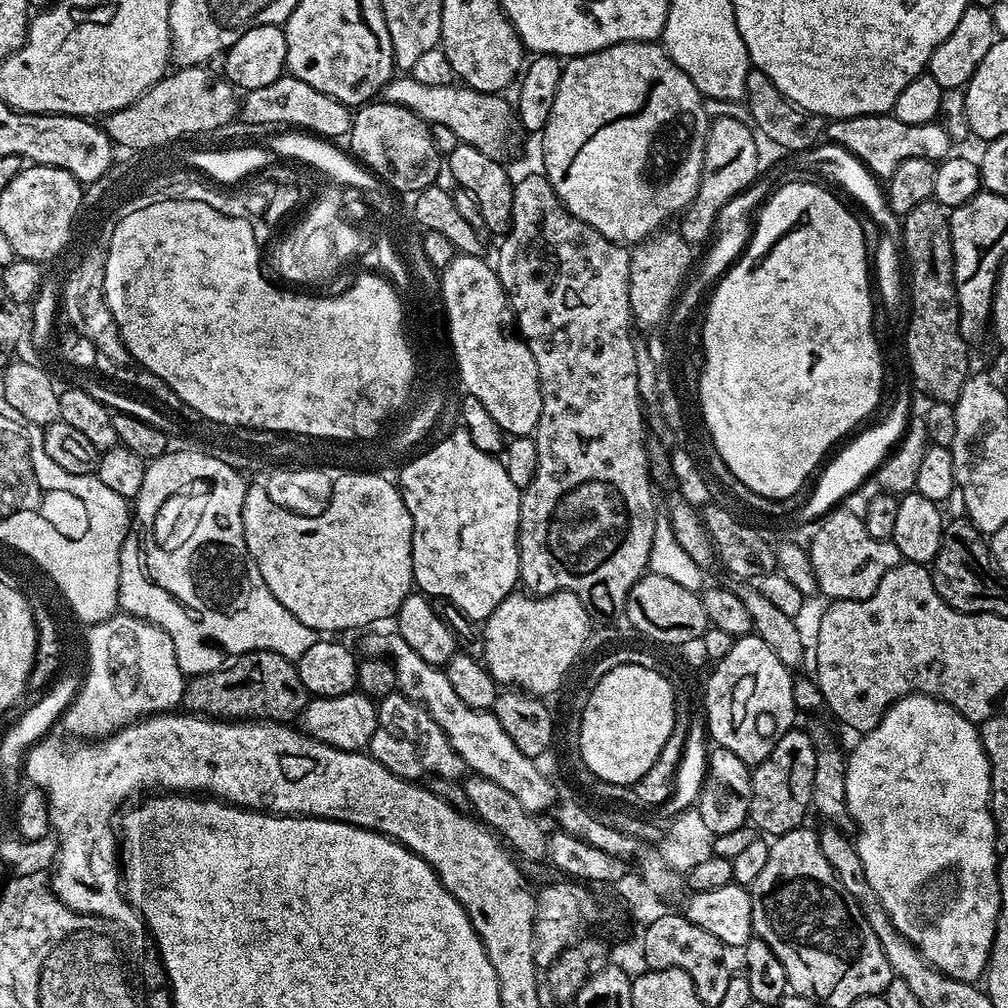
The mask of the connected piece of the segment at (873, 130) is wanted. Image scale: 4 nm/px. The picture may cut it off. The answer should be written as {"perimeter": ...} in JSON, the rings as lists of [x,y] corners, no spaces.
{"perimeter":[[[891,114],[833,119],[827,125],[826,136],[831,143],[856,156],[877,178],[892,176],[894,170],[898,170],[898,166],[906,162],[906,158],[926,158],[939,162],[945,159],[954,148],[954,142],[944,129],[943,123],[933,122],[910,126],[906,122],[898,122],[898,118]]]}

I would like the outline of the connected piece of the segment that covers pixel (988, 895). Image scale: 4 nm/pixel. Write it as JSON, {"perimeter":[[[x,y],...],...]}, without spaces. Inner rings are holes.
{"perimeter":[[[903,696],[885,712],[883,718],[874,726],[874,730],[863,733],[860,740],[848,752],[845,766],[845,796],[848,803],[848,814],[851,823],[860,833],[854,836],[858,850],[858,858],[862,858],[862,870],[866,870],[866,878],[870,886],[874,886],[874,894],[882,898],[882,906],[886,914],[890,914],[892,925],[909,940],[943,976],[952,980],[976,982],[985,975],[988,959],[992,957],[992,943],[996,937],[996,923],[1000,917],[1000,874],[998,871],[998,853],[996,850],[996,831],[992,817],[992,771],[988,765],[988,755],[980,741],[980,730],[958,710],[951,708],[946,702],[934,699],[933,696]]]}

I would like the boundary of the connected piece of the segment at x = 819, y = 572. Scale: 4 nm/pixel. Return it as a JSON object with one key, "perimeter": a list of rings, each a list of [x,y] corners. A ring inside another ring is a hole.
{"perimeter":[[[832,510],[819,521],[820,529],[812,536],[812,544],[807,545],[808,557],[812,560],[816,586],[821,593],[834,600],[865,600],[878,590],[878,582],[882,582],[891,568],[902,563],[898,546],[891,540],[870,538],[870,530],[866,530],[863,519],[852,512]]]}

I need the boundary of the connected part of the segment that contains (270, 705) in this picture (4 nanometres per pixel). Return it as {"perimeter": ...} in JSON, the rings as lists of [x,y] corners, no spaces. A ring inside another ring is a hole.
{"perimeter":[[[269,651],[246,652],[231,663],[229,668],[217,667],[215,672],[193,676],[185,683],[182,704],[189,713],[229,722],[292,722],[304,711],[310,693],[302,686],[295,663],[288,657]]]}

